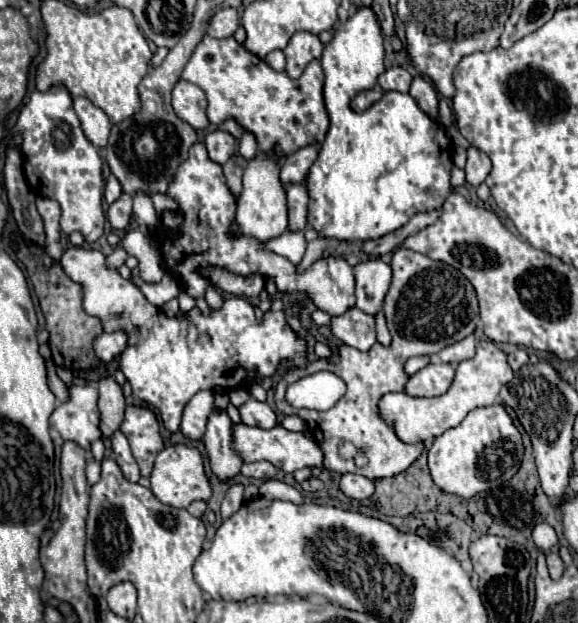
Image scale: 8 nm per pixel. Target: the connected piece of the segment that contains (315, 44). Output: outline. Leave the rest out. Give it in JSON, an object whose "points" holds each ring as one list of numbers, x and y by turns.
{"points":[[295,32,295,36,289,40,289,44,283,52,287,58,285,72,291,78,299,78,311,60,321,58,323,44,321,44,319,36,315,36,311,32]]}

